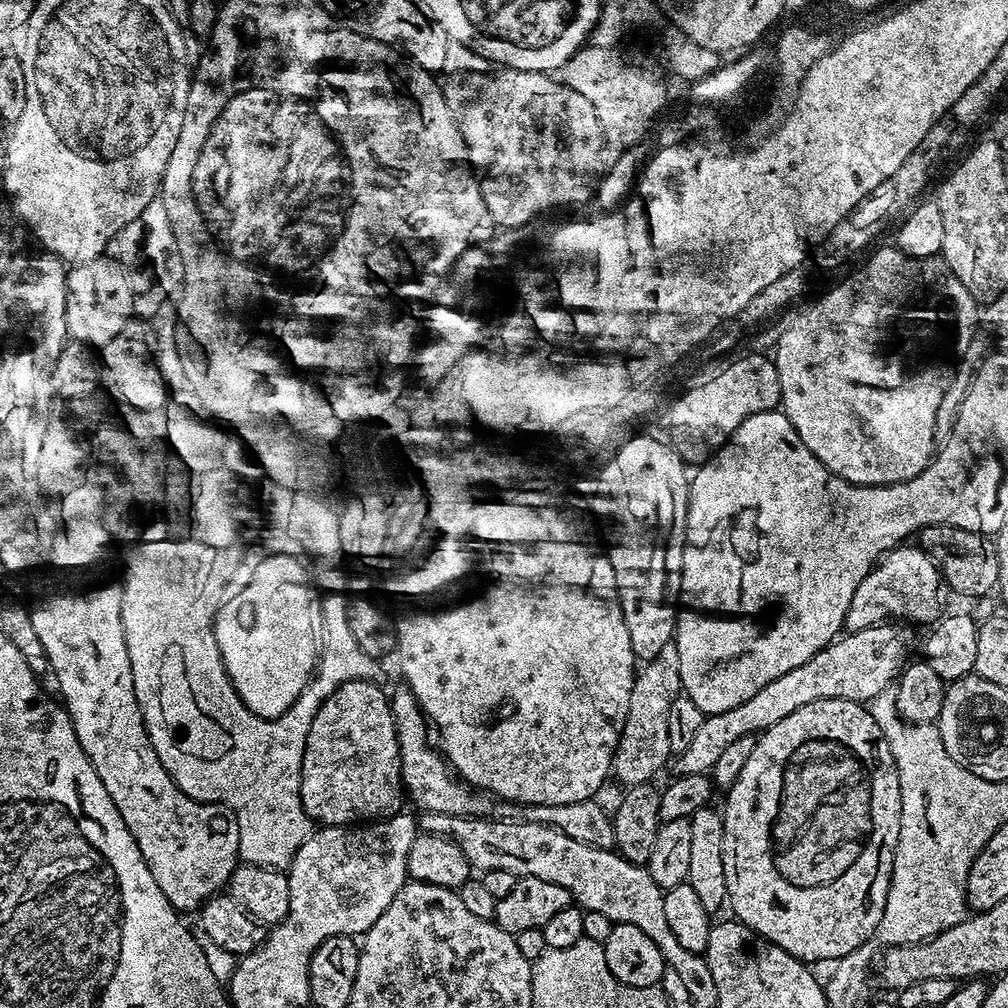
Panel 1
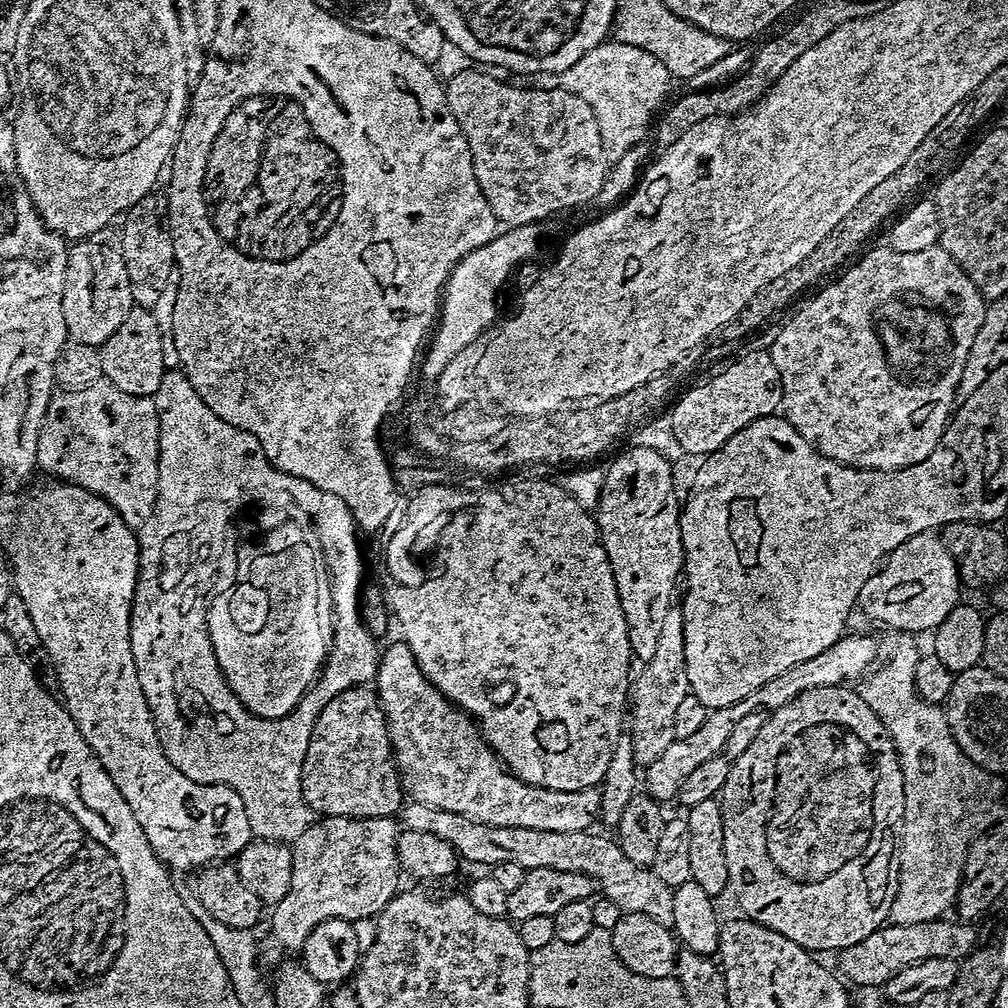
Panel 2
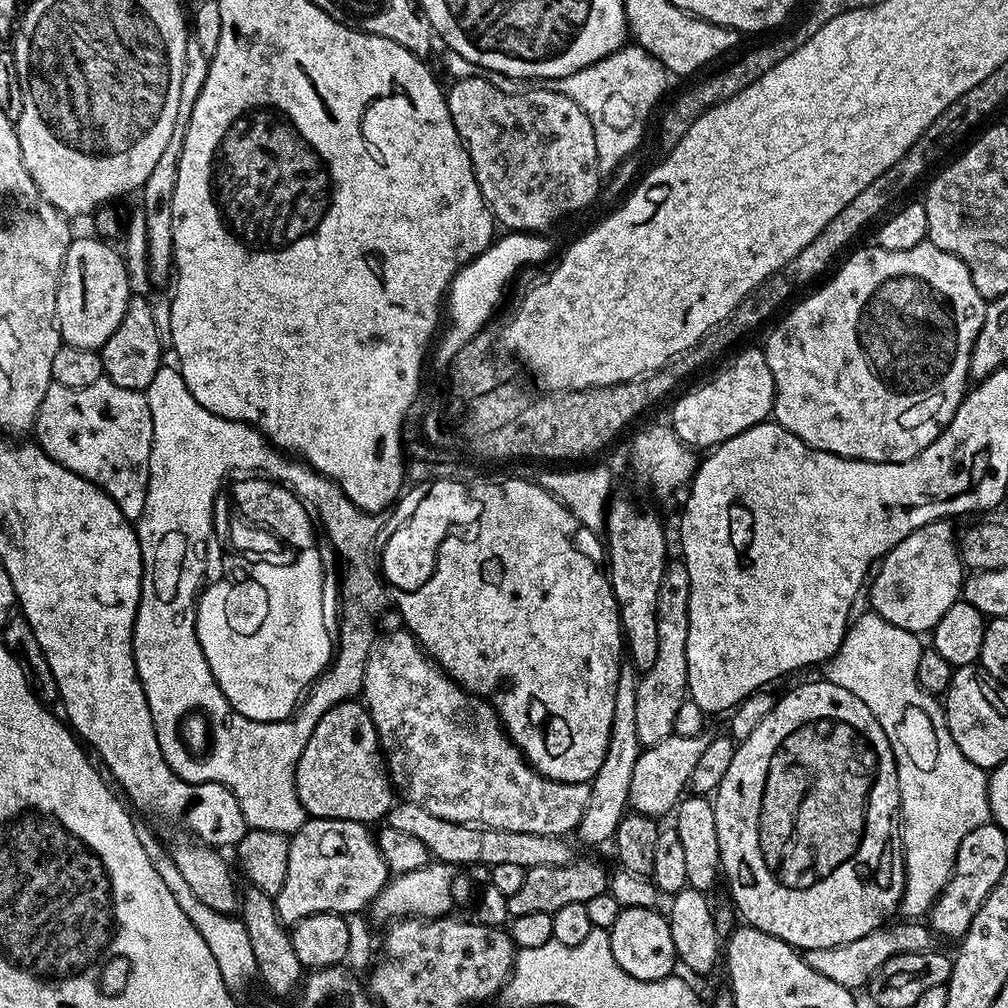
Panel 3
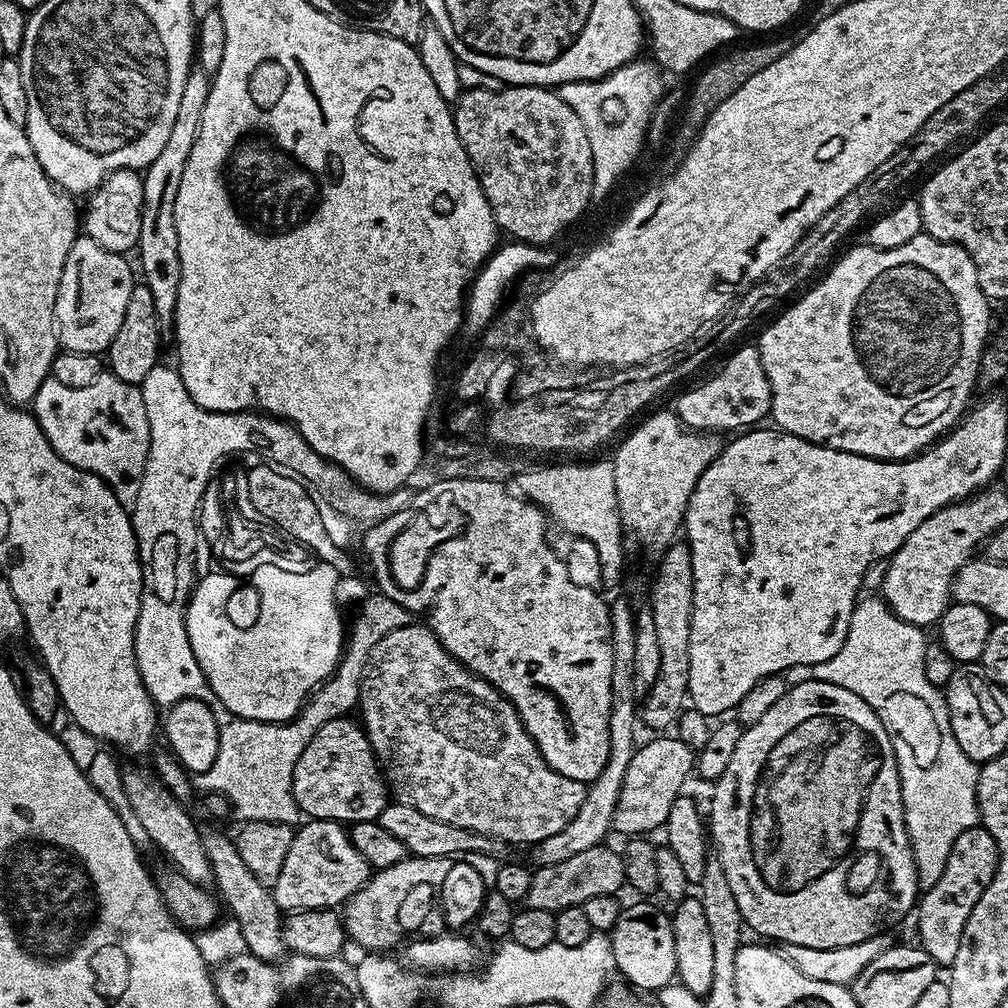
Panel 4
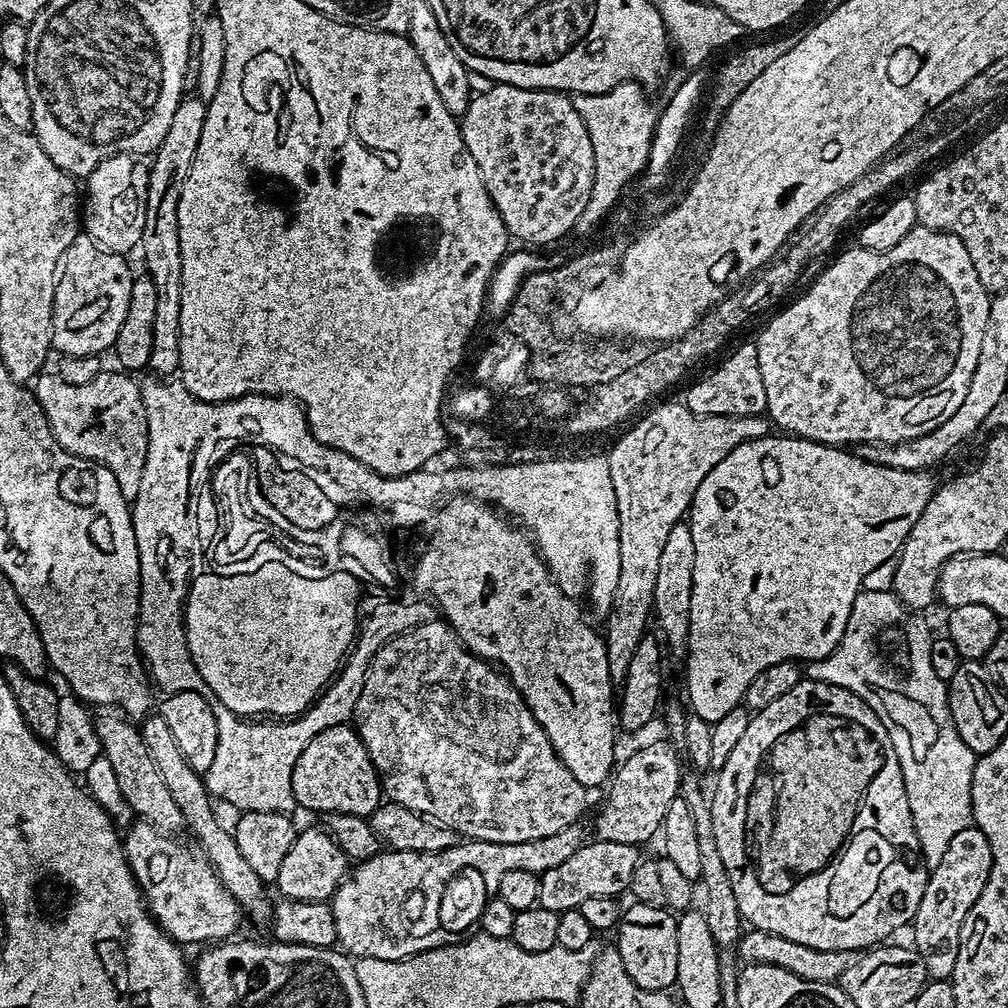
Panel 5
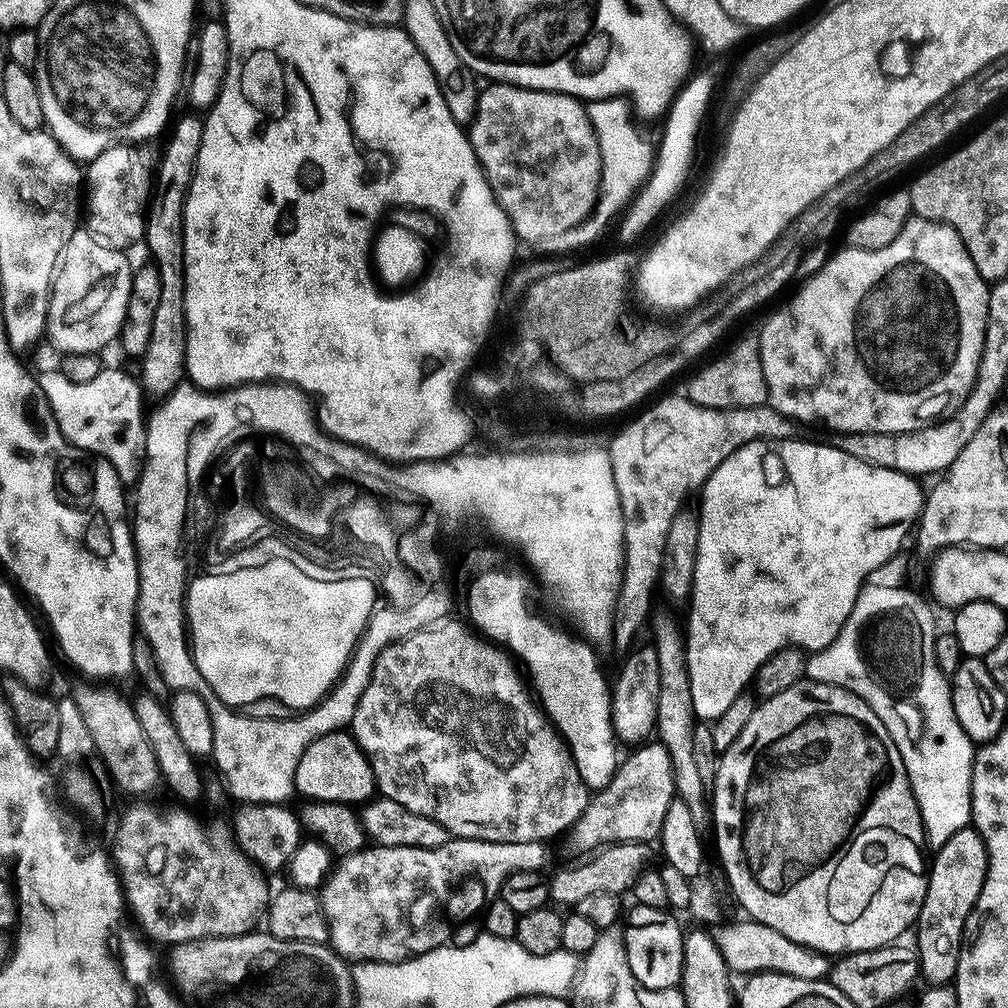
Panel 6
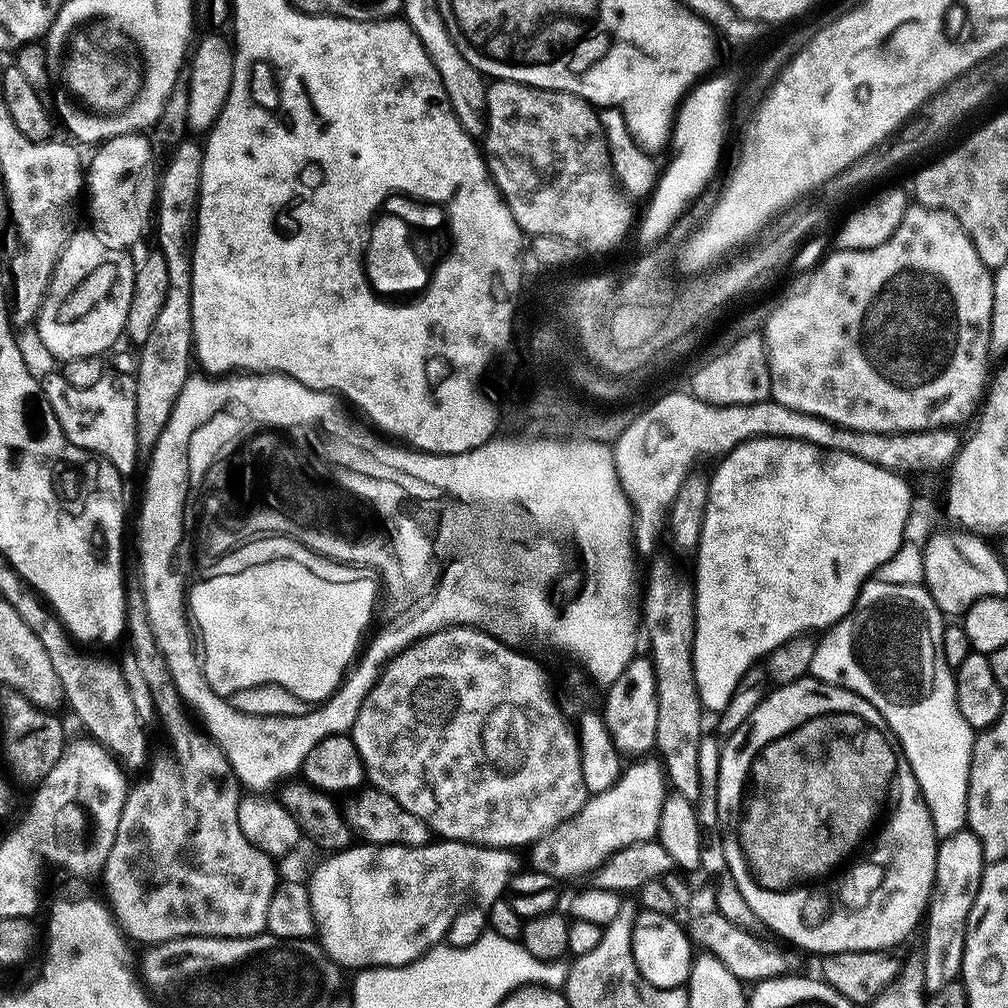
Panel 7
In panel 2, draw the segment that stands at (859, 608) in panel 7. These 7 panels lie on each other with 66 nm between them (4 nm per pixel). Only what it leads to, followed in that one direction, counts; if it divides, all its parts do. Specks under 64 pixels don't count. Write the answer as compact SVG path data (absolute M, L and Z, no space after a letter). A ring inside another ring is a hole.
M904 648L889 658L885 668L869 671L858 688L866 706L874 710L891 736L904 775L904 833L898 836L898 871L894 876L894 895L888 911L888 920L894 924L921 924L941 919L947 913L944 911L953 907L956 891L960 889L960 875L970 842L1001 819L1000 800L992 785L993 773L979 768L964 756L952 737L945 709L928 704L916 692L914 670L917 659L918 652Z

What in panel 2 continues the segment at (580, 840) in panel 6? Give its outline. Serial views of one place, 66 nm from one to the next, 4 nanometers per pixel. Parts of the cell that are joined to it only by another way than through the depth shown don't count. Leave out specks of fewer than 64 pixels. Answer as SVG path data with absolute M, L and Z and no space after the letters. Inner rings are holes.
M845 634L840 637L838 642L834 642L834 646L830 646L830 650L822 650L822 654L817 654L814 658L806 658L806 662L798 662L798 666L790 666L790 670L782 670L782 674L777 674L773 680L763 684L757 692L750 694L742 702L731 704L725 708L711 709L696 734L675 739L646 768L646 774L648 774L647 795L661 802L667 802L668 799L672 800L677 795L682 782L698 766L701 766L708 759L723 753L730 730L745 714L750 714L751 711L756 709L765 709L769 713L777 712L782 706L790 703L795 696L802 694L806 690L814 690L822 686L844 686L852 682L848 680L857 679L856 681L859 681L869 671L870 665L868 663L871 660L871 642L864 636Z

